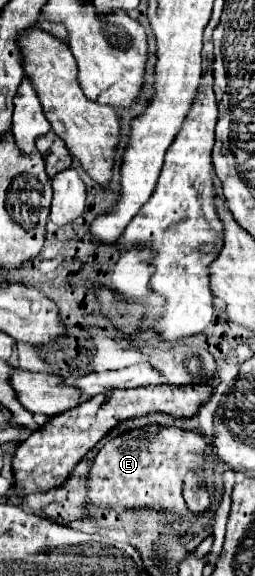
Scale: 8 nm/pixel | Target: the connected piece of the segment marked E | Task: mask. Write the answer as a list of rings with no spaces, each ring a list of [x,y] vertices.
[[[144,427],[140,431],[130,431],[112,439],[112,443],[104,445],[90,469],[88,479],[88,497],[98,509],[136,509],[136,507],[166,507],[166,511],[174,519],[194,521],[196,517],[188,511],[182,497],[182,479],[194,469],[200,477],[204,477],[202,461],[204,461],[204,439],[194,431],[182,431],[176,427]]]

